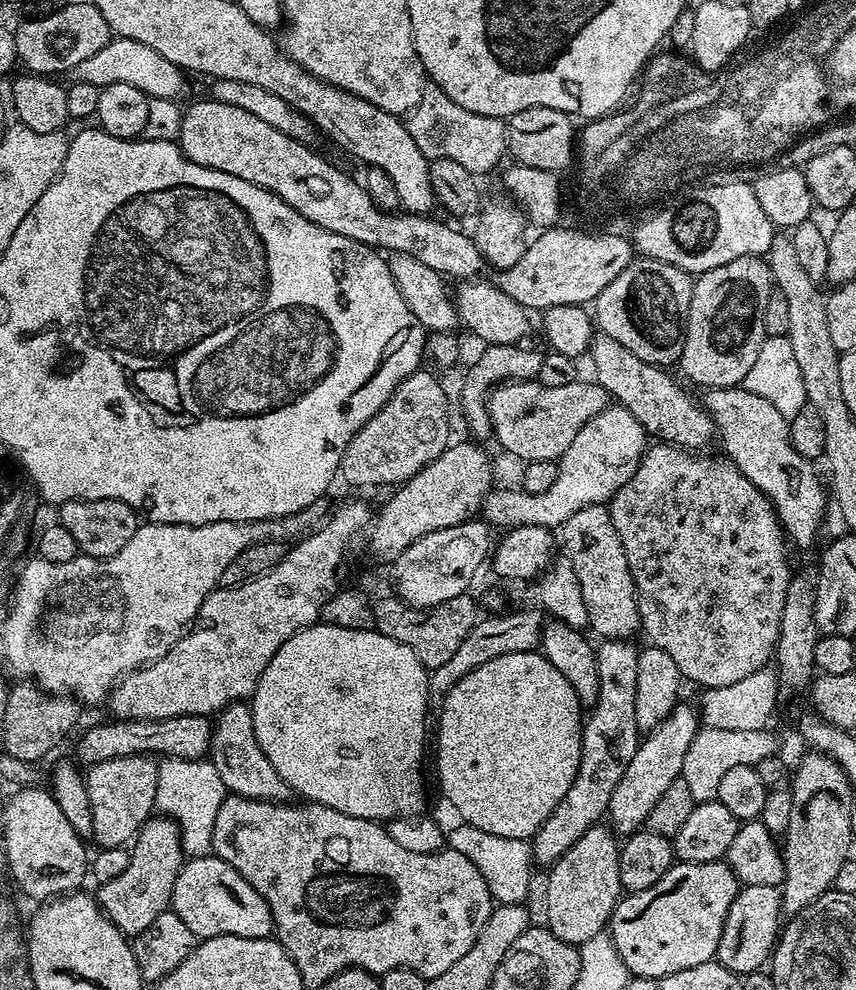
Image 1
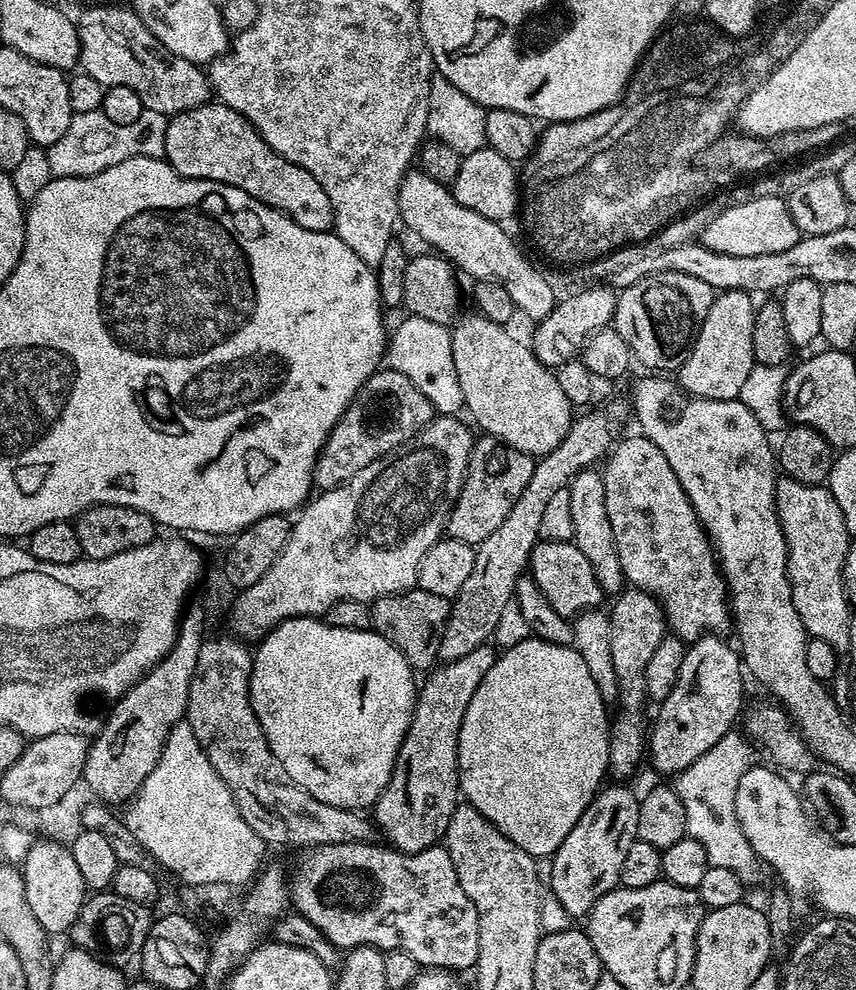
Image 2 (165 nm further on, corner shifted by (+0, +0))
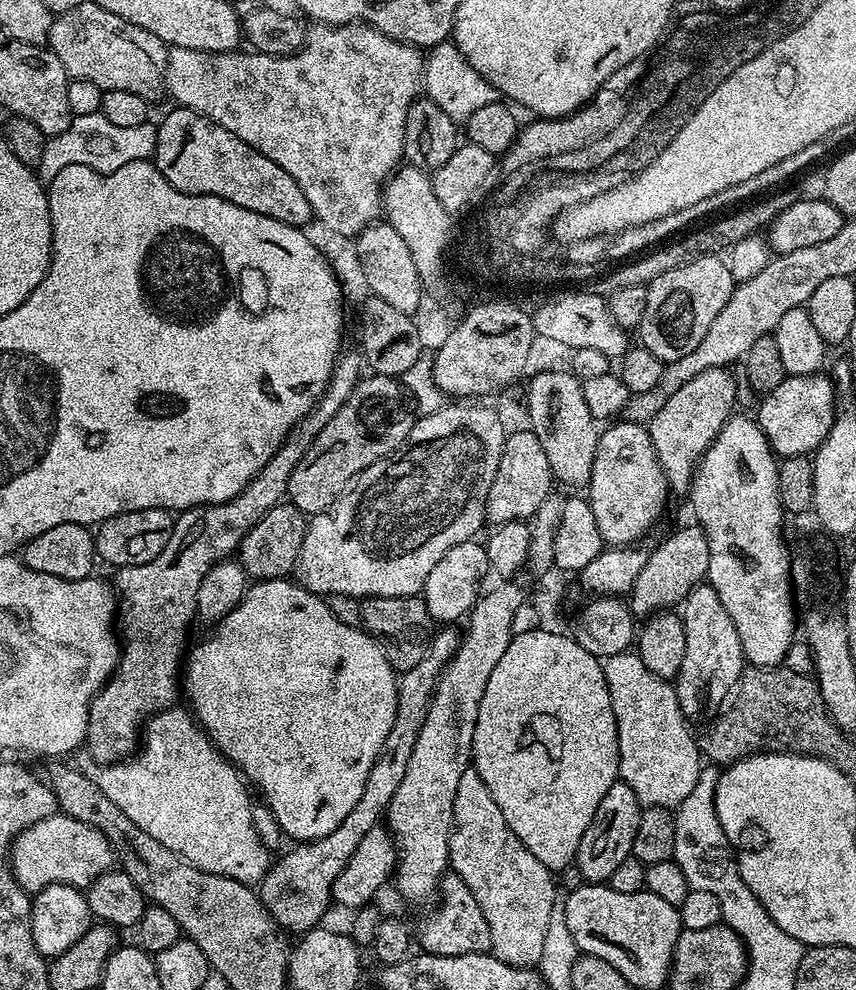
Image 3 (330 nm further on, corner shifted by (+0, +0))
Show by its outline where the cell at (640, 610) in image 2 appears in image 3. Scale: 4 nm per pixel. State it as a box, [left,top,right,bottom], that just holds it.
[630,526,710,618]

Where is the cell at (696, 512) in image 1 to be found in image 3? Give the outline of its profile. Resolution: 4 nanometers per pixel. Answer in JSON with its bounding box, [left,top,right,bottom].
[586,422,670,548]

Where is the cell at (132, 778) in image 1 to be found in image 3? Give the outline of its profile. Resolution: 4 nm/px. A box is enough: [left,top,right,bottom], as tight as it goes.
[86,351,362,765]

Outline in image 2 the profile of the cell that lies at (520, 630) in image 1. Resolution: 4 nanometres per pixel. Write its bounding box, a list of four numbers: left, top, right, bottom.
[374,646,497,852]

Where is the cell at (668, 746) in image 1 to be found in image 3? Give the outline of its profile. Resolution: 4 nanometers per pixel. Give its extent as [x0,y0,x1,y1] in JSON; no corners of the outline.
[674,582,746,718]

